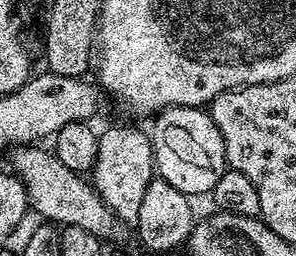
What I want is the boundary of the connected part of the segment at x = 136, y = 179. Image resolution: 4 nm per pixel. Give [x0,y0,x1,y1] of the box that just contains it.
[92,128,155,226]

